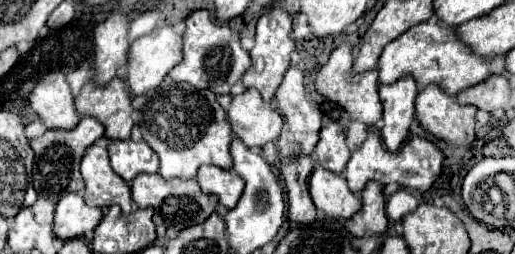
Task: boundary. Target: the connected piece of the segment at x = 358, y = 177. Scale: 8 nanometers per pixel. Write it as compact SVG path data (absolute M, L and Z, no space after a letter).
M370 130L368 138L356 150L352 150L352 158L346 164L344 176L348 180L350 190L356 194L364 190L368 180L376 180L382 186L386 186L390 182L398 182L402 186L426 192L434 184L434 180L440 176L442 160L444 160L442 150L436 144L432 144L428 138L412 136L408 142L402 144L402 148L398 152L388 152L380 134L376 130Z

